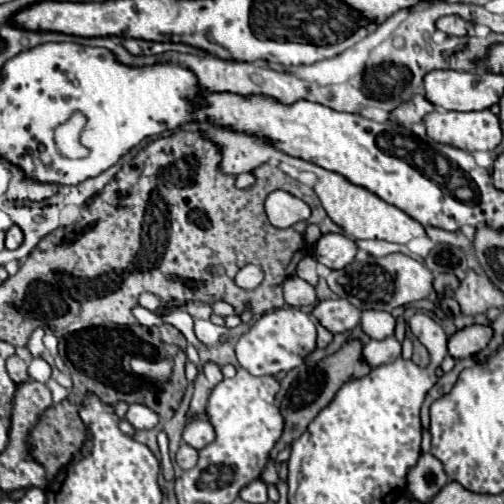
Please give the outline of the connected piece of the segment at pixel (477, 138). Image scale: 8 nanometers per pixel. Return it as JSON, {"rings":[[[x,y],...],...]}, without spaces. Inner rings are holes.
{"rings":[[[435,109],[423,117],[423,125],[427,129],[427,135],[433,141],[445,143],[445,145],[455,145],[465,151],[493,151],[503,139],[499,117],[493,115],[489,109],[469,111],[469,113],[459,113],[459,111],[443,111],[441,113],[441,109]]]}

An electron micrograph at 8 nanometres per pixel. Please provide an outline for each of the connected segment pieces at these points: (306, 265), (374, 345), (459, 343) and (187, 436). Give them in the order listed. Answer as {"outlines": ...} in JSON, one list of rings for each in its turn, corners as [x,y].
{"outlines":[[[[307,255],[307,257],[303,257],[301,259],[301,263],[297,265],[297,275],[301,277],[301,279],[305,279],[309,285],[317,285],[317,271],[315,271],[315,257],[311,257],[311,255]]],[[[385,337],[383,341],[371,339],[367,345],[363,345],[363,359],[371,367],[379,367],[385,363],[395,361],[401,355],[401,343],[395,337]]],[[[491,325],[465,327],[449,339],[449,353],[455,359],[471,357],[471,355],[479,353],[481,349],[485,349],[487,343],[491,341],[491,337],[493,337],[493,327]]],[[[207,419],[191,421],[191,423],[187,423],[187,427],[183,431],[183,441],[195,449],[203,449],[213,439],[215,439],[215,431]]]]}

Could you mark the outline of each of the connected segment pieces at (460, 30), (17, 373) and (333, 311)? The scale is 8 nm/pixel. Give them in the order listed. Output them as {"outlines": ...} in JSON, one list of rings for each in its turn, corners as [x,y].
{"outlines":[[[[459,15],[441,17],[441,19],[437,21],[437,29],[441,29],[441,31],[447,33],[447,35],[457,35],[457,37],[467,35],[467,25],[465,25],[465,21],[463,21]]],[[[9,357],[7,359],[7,371],[11,375],[11,379],[15,381],[15,385],[27,383],[29,375],[27,375],[27,363],[19,361],[19,357]]],[[[345,299],[321,301],[313,309],[313,317],[317,317],[333,335],[357,327],[359,315],[361,311],[357,311],[357,307],[353,307],[351,303],[345,303]]]]}

